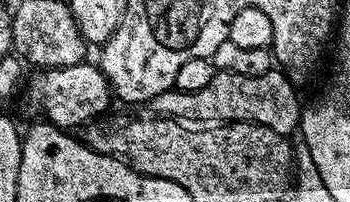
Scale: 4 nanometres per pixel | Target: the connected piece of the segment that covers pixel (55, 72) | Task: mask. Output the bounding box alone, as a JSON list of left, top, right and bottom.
[29,62,111,130]

